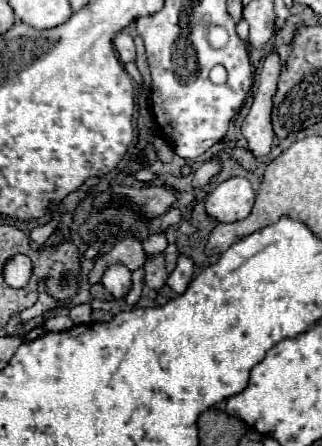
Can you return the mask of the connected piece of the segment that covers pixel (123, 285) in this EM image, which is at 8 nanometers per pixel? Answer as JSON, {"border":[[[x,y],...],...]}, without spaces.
{"border":[[[112,264],[102,276],[102,284],[116,300],[122,300],[132,288],[132,274],[124,264]]]}

